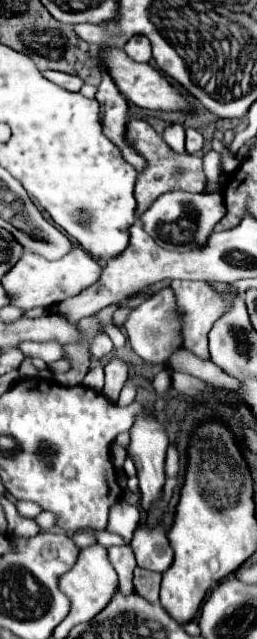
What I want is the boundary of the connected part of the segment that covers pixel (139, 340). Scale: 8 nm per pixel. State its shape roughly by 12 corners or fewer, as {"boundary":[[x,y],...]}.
{"boundary":[[171,287],[137,305],[125,323],[132,349],[163,363],[181,349]]}

